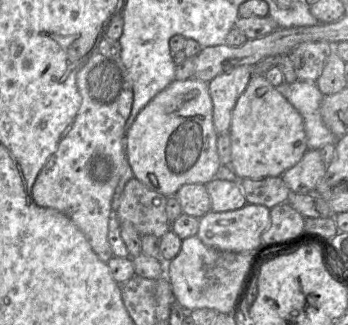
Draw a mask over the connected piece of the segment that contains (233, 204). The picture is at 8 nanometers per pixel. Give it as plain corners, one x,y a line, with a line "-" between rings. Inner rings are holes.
212,179
206,184
206,188
210,196
212,211
236,210
247,203
243,190
240,187
240,180

